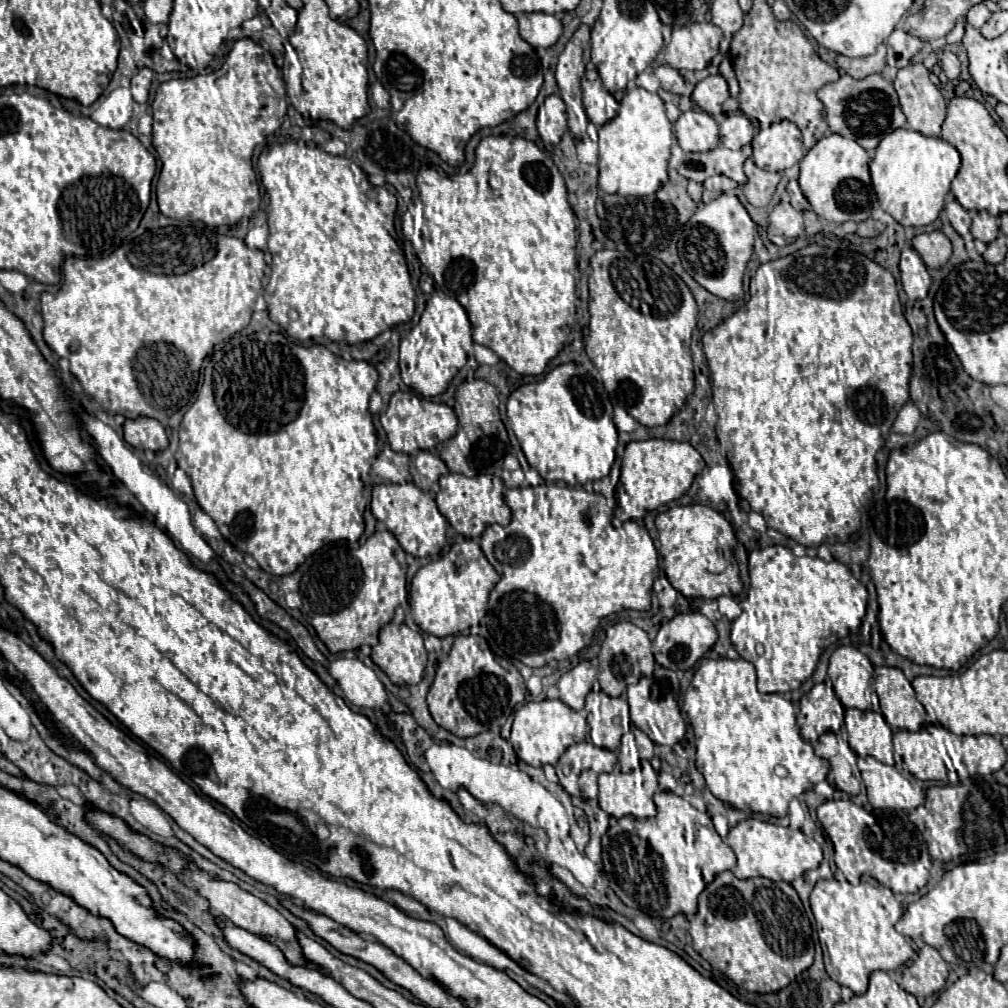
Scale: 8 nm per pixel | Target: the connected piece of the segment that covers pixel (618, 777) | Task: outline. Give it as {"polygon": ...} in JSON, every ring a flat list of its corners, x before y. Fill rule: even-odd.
{"polygon":[[610,772,598,776,598,802,600,808,614,818,634,816,648,818,656,816,656,806,652,796,646,792,642,784,640,772]]}

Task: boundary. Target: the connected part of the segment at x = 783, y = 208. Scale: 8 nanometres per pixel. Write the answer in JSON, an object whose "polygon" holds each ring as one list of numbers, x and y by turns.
{"polygon":[[778,202,768,216,768,238,776,246,792,244,804,234,802,212,794,210,790,202]]}

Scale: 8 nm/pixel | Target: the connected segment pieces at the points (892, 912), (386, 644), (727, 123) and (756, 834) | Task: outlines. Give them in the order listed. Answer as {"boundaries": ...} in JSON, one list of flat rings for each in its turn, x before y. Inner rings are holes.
{"boundaries":[[[862,876,858,886,838,880,818,880,810,894,810,908,828,976,840,986,848,986,854,994,866,992,870,972,896,970,914,954,906,938,894,930,894,924,902,916,902,906,890,888,876,884,870,876]],[[394,622,380,630,380,642,372,648,374,664,396,686,418,684,426,668,426,656,420,632]],[[732,114,720,124,720,142,730,150,740,150,754,138,754,126,744,114]],[[748,818,740,824,736,824,728,838,726,844,734,850,736,858,738,858,738,866,736,866,736,876,740,880,746,878,768,878,768,880,784,880,784,882,794,882,796,878,800,878,804,872,818,868,818,864,822,862,822,848,814,838,804,836,800,830,790,830,790,828,782,828,770,822,760,822,756,818]]]}

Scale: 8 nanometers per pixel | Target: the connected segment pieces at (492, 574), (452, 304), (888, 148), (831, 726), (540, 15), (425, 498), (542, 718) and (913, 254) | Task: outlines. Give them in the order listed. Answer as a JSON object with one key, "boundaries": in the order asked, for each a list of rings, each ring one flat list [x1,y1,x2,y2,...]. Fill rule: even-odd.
{"boundaries":[[[472,540,456,542,448,554,422,566,410,582,410,608,412,618,422,632,438,638,456,636,480,624,486,614,488,594,498,582,498,572,490,566,480,546]],[[422,274,419,286,425,294,430,294,424,314,420,322,412,328,412,332,400,342,400,375,404,384,416,390,424,398,432,398,442,394,454,374,466,364,466,352,462,348,462,334,470,332,470,322,466,310,460,306,456,298,446,296,444,292,434,292,433,279]],[[906,128,886,134,876,148,876,158,870,162,878,202,902,226,928,226,938,218,958,168,960,154,954,146,942,138,926,138]],[[827,678,800,700,797,724,806,742,814,742,825,732,836,732,844,720,845,708]],[[530,12,530,14,516,14,520,24,522,38,532,44,532,48,550,48,562,34,562,22,544,12]],[[412,482,408,484,376,484,372,490,372,514,376,520,382,520,386,528,396,536,400,546,418,558,436,556,446,544,448,522,438,512,432,495,422,492]],[[542,700,542,702,528,702,514,714,508,741,514,746,518,758,524,760,526,764,554,766,560,760,560,756,566,752,566,748,586,740,586,736,588,736,588,726,584,712,572,710,562,700]],[[906,246,902,250,900,272,902,272,902,288,908,294,908,298,910,300,926,298,928,288,932,284,932,276,928,274,926,264,912,246]]]}

